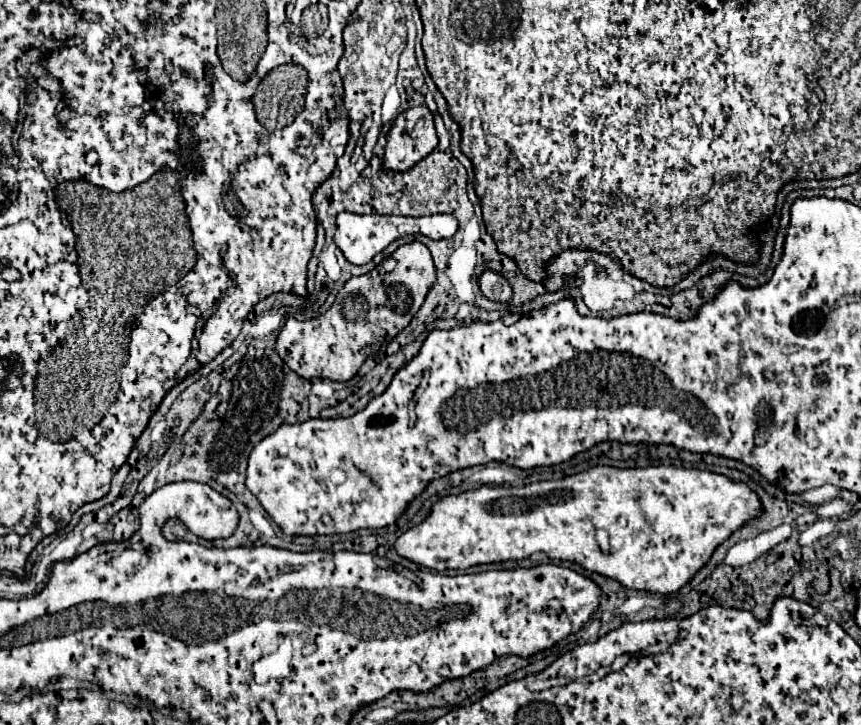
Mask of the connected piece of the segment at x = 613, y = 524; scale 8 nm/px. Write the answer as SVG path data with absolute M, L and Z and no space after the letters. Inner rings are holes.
M597 465L559 481L539 481L525 487L485 485L475 491L445 497L431 509L421 525L397 539L395 549L401 557L435 571L463 571L475 565L521 561L535 551L543 551L549 559L579 563L587 571L619 581L623 587L667 595L689 583L689 579L709 561L715 547L751 517L757 517L759 509L759 497L745 483L735 483L725 475L673 465L645 469ZM597 529L607 529L611 535L613 545L609 555L603 555L595 541Z

